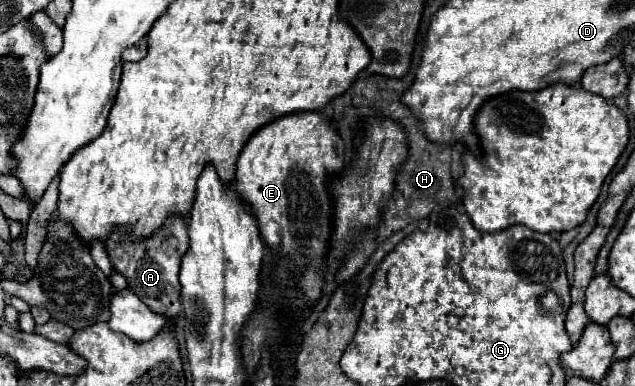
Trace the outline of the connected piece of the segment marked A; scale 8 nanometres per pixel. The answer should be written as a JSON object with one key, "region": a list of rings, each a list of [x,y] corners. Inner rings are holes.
{"region":[[[182,218],[168,220],[168,224],[164,226],[164,232],[152,236],[150,240],[142,240],[142,242],[124,240],[122,242],[120,238],[112,238],[106,242],[106,250],[116,272],[120,272],[128,280],[130,290],[142,302],[146,302],[154,312],[166,314],[172,320],[176,320],[182,314],[178,272],[180,272],[180,260],[188,250],[188,230]]]}

